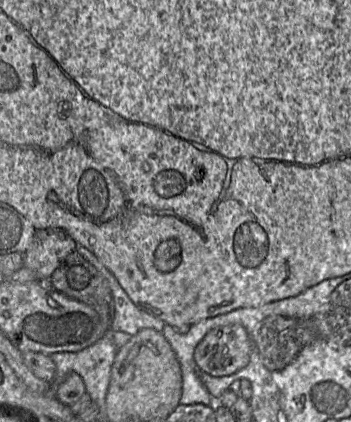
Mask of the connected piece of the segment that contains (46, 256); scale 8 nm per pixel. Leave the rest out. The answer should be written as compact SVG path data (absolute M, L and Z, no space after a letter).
M40 229L35 231L33 242L24 253L24 266L31 270L37 281L47 282L66 256L76 250L75 241L61 229Z

